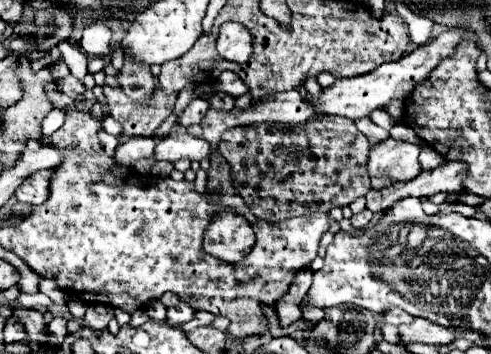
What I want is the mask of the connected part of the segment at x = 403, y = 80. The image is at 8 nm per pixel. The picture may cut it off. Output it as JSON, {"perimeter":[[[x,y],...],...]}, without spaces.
{"perimeter":[[[444,32],[440,38],[436,38],[430,44],[418,46],[414,52],[402,56],[398,62],[392,64],[382,64],[380,68],[376,68],[376,72],[370,72],[368,76],[356,76],[356,78],[338,78],[332,86],[322,88],[322,92],[318,96],[306,94],[302,96],[304,102],[308,102],[314,112],[318,114],[338,114],[338,116],[346,116],[350,120],[358,120],[368,116],[372,110],[382,108],[384,104],[388,104],[390,100],[406,100],[408,92],[412,92],[412,88],[416,88],[416,84],[420,80],[428,78],[428,72],[432,72],[432,68],[436,68],[436,64],[440,60],[444,60],[444,56],[448,56],[448,52],[452,52],[452,48],[464,38],[464,32]]]}

